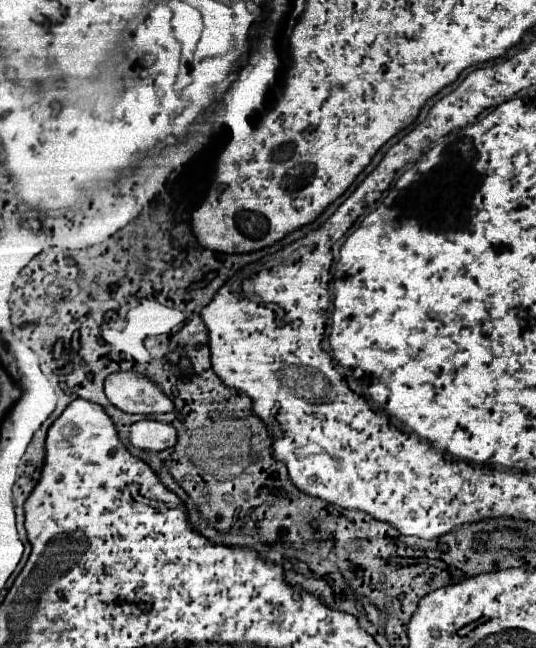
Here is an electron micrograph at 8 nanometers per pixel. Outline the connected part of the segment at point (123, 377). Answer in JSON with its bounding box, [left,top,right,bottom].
[105,373,173,413]

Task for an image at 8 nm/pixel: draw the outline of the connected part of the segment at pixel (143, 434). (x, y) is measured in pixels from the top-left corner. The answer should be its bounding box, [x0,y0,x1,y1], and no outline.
[129,419,177,451]

